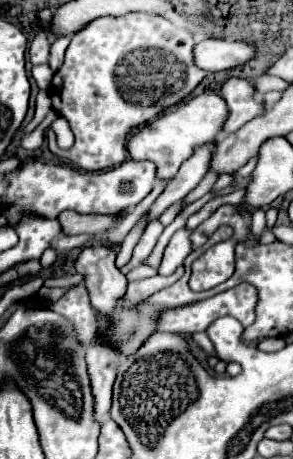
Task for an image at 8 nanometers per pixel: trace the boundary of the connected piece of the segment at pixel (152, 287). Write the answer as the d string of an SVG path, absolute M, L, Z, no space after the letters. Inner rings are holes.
M179 268L175 274L171 274L169 278L149 278L149 280L135 280L129 282L127 292L125 292L125 308L131 308L139 302L143 302L147 296L151 296L153 292L177 282L177 278L181 278L183 268Z

